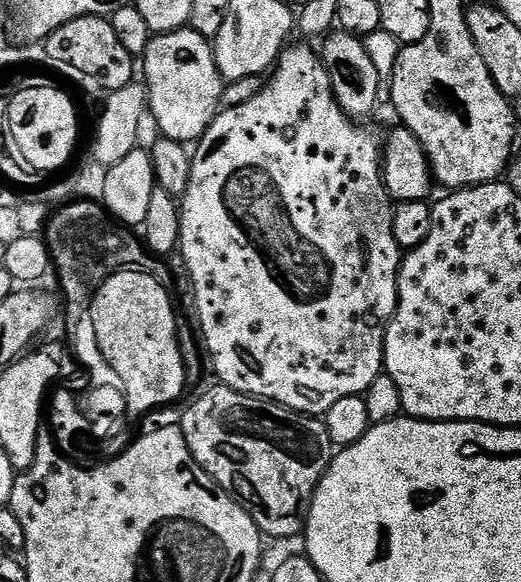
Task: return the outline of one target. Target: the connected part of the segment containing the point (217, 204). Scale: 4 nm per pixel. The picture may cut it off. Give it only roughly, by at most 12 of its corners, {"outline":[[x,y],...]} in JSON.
{"outline":[[289,44],[192,154],[211,369],[322,416],[384,370],[381,139]]}

